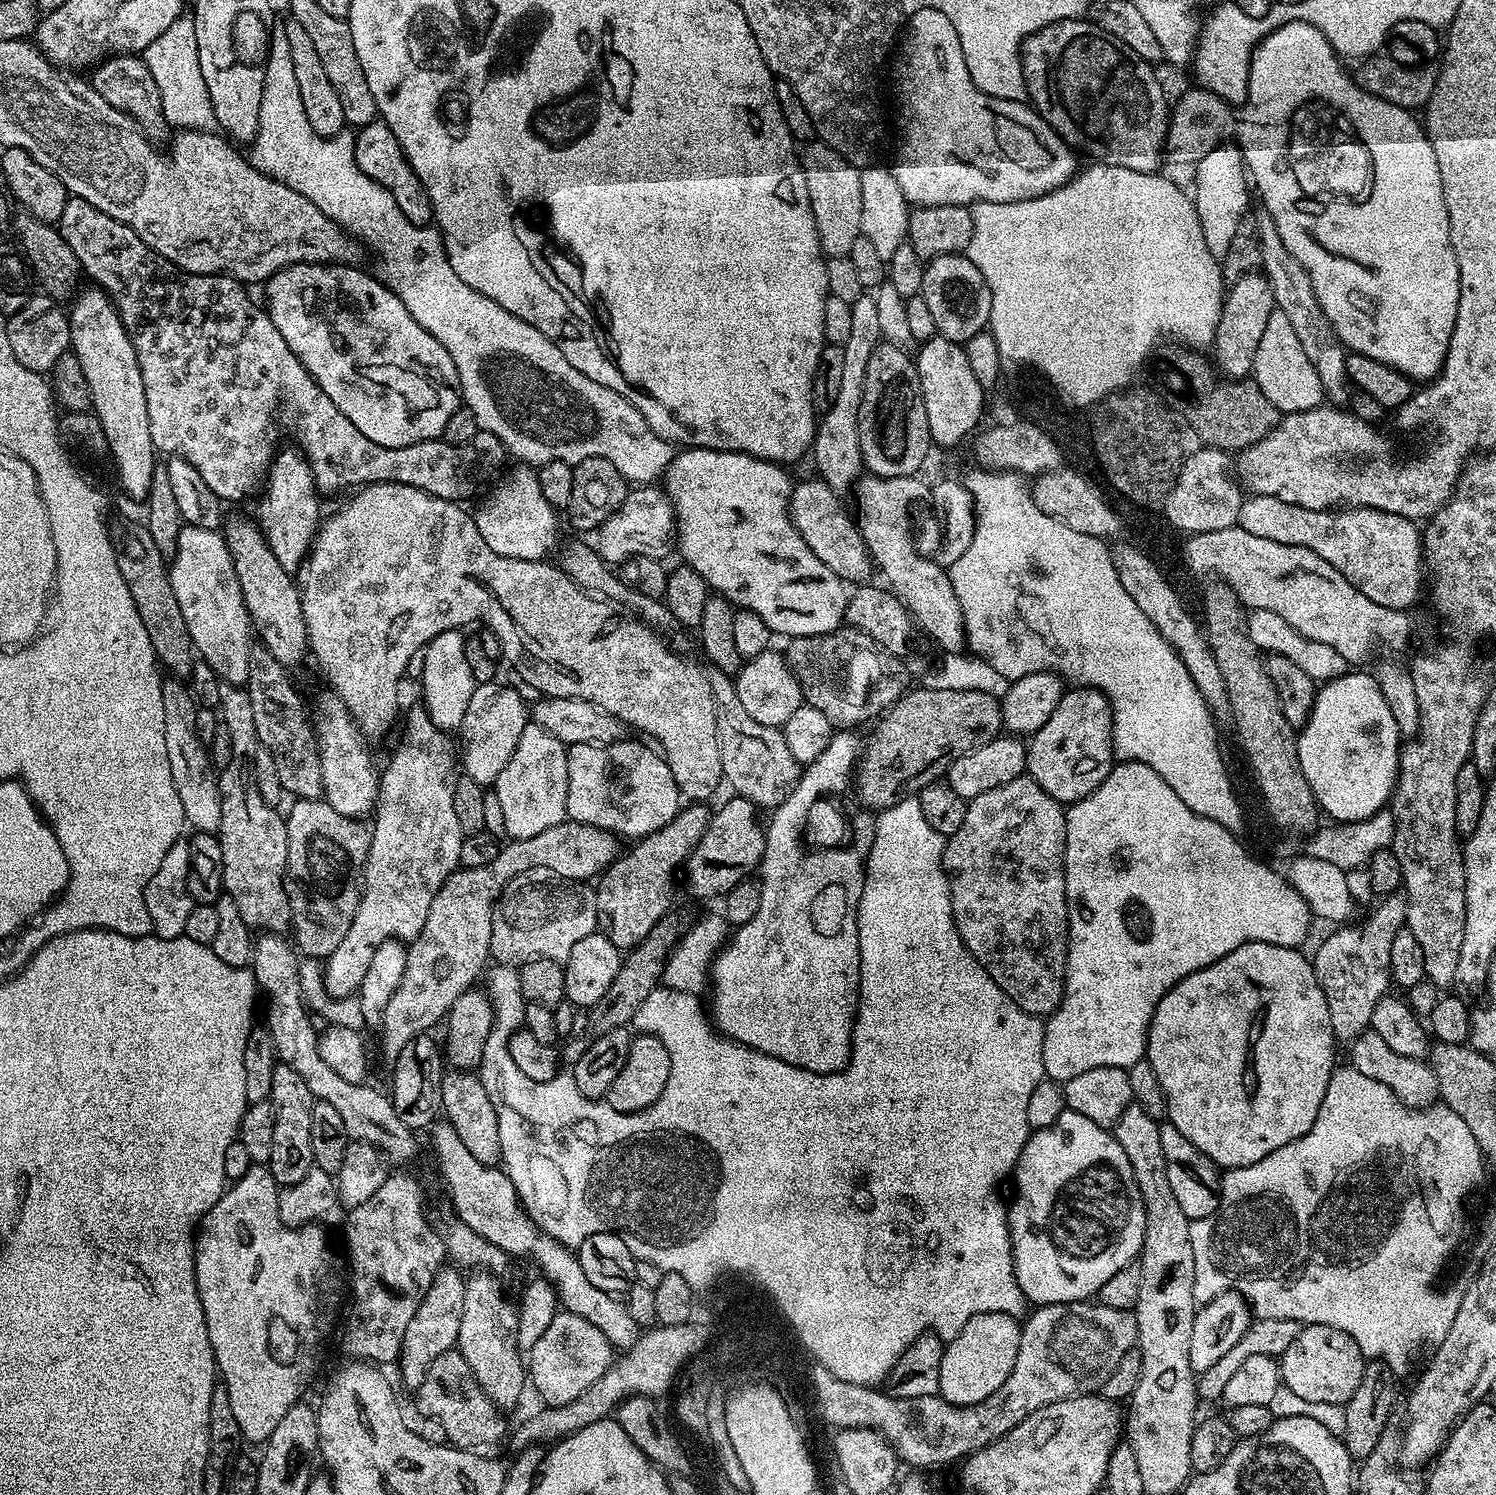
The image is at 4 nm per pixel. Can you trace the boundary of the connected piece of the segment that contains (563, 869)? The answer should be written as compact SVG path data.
M566 819L550 830L542 830L542 834L534 834L534 838L509 839L494 862L486 862L486 866L461 866L451 872L430 902L422 934L407 945L404 977L380 1018L380 1048L388 1062L400 1057L406 1042L425 1035L439 1020L441 1023L460 995L473 987L479 976L481 979L492 950L492 906L515 876L547 870L554 876L588 882L616 861L616 844L617 837L612 833Z

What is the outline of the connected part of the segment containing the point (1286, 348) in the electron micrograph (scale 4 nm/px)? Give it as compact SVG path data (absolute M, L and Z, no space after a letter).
M1274 310L1270 314L1270 322L1266 322L1266 331L1262 333L1262 342L1258 342L1251 375L1262 394L1266 394L1268 401L1282 414L1314 410L1325 403L1318 373L1314 371L1310 358L1306 358L1306 353L1302 351L1302 345L1290 327L1290 318L1286 318L1286 314L1279 310Z

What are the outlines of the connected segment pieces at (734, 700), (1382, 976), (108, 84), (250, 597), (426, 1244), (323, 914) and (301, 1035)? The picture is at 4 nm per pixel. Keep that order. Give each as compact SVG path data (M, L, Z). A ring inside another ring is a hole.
M712 670L708 672L708 681L716 699L716 733L726 784L733 788L731 791L735 795L746 798L761 809L779 809L780 803L783 800L785 803L791 797L792 787L796 785L796 779L802 771L794 754L790 754L790 746L786 746L783 731L762 726L762 722L754 722L754 718L746 714L742 702L738 702L736 685L731 675Z
M1393 894L1381 899L1376 908L1376 913L1369 918L1368 932L1364 928L1352 928L1347 932L1344 926L1337 927L1337 932L1332 932L1320 944L1320 949L1314 955L1316 977L1326 994L1326 1006L1330 1010L1330 1022L1337 1041L1351 1042L1357 1040L1364 1032L1369 1031L1374 1006L1382 999L1390 988L1390 942L1392 934L1402 927L1402 900L1399 895Z
M113 54L101 60L91 69L90 83L94 91L114 106L114 110L129 116L149 140L159 142L165 138L170 125L162 110L162 94L158 94L158 82L154 82L154 74L150 74L139 55Z
M230 520L223 525L222 535L232 555L234 574L238 574L238 586L242 586L242 598L246 602L248 617L252 619L252 627L258 633L259 643L268 648L270 654L274 654L274 658L278 658L278 662L282 662L285 668L289 670L295 669L295 664L302 663L304 656L306 660L310 652L306 618L302 610L300 588L297 581L296 584L292 581L295 580L293 573L282 570L278 558L274 558L274 554L270 550L267 535L257 523L254 525L248 520Z
M408 1170L388 1174L366 1202L347 1213L344 1244L352 1267L352 1309L344 1328L349 1357L385 1366L400 1355L410 1318L418 1314L426 1290L446 1264L444 1237L432 1229L424 1209L424 1192Z
M323 798L319 800L291 801L292 809L286 812L286 842L288 843L288 871L286 883L288 897L292 907L291 935L296 935L294 944L308 958L327 958L346 938L346 930L350 930L350 922L354 922L356 907L362 891L364 867L368 862L368 851L372 841L369 829L363 828L359 819L343 816L334 810Z
M280 934L257 935L250 961L259 991L269 996L266 1028L271 1033L277 1057L298 1070L298 1074L302 1074L302 1082L310 1086L316 1100L330 1102L330 1106L338 1110L338 1115L342 1117L342 1123L353 1141L370 1143L389 1161L397 1160L400 1163L397 1165L407 1165L404 1163L416 1156L417 1133L408 1128L402 1118L398 1118L398 1110L394 1110L391 1099L385 1093L383 1096L378 1089L371 1088L371 1083L355 1084L346 1082L346 1078L338 1078L338 1074L334 1074L334 1070L330 1070L330 1066L322 1062L318 1054L318 1028L312 1025L313 1017L300 990L298 956L293 945L289 941L288 945L284 939Z

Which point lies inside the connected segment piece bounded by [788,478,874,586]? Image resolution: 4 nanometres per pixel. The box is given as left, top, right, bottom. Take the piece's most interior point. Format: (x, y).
(817, 513)

